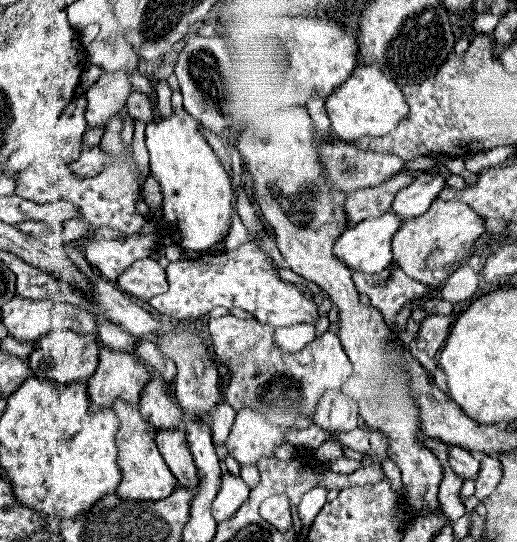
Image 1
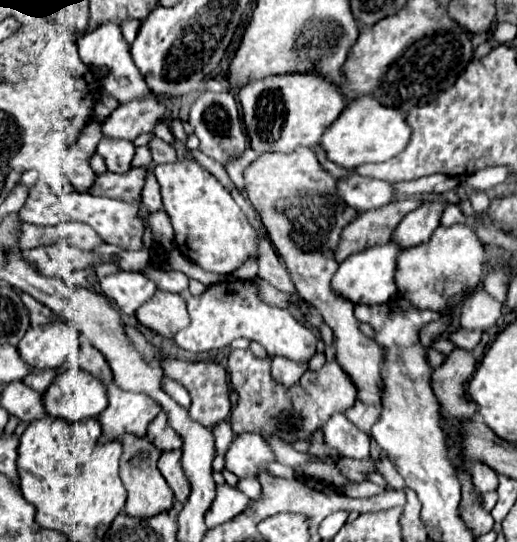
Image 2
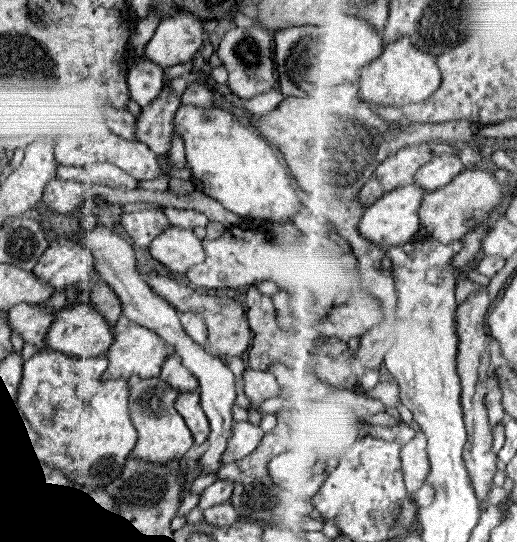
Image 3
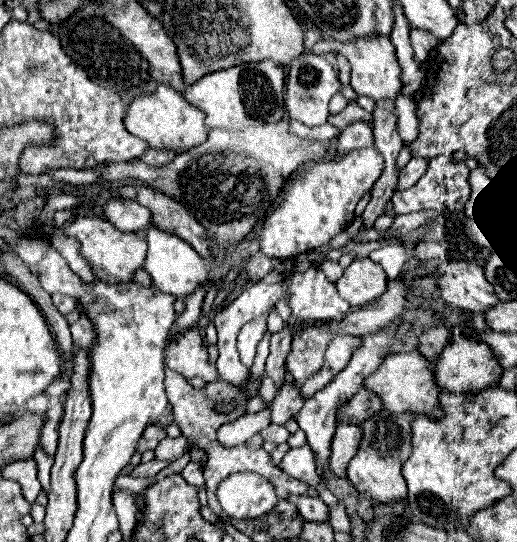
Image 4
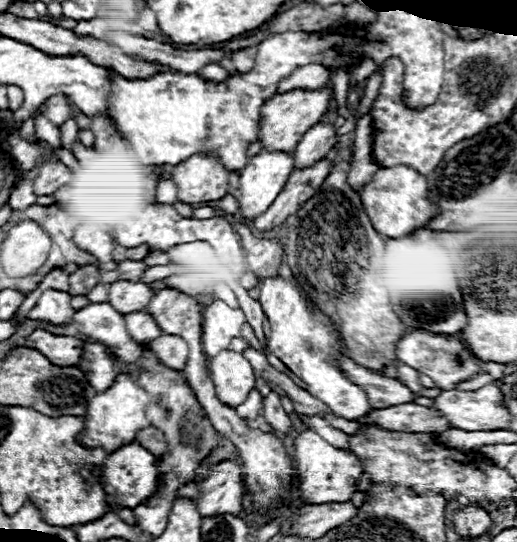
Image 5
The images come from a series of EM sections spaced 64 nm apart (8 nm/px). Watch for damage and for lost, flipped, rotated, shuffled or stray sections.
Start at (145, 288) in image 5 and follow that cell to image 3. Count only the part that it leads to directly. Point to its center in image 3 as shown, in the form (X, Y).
(259, 386)

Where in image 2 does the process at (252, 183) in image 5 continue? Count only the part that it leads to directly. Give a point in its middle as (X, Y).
(367, 278)

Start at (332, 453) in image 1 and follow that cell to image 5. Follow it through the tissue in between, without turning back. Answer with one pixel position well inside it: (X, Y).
(107, 140)

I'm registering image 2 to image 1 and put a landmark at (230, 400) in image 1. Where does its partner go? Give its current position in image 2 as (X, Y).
(235, 424)

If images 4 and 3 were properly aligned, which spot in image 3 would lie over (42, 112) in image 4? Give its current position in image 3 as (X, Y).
(511, 76)

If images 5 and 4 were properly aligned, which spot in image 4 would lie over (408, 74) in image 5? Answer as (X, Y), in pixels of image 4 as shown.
(42, 151)

